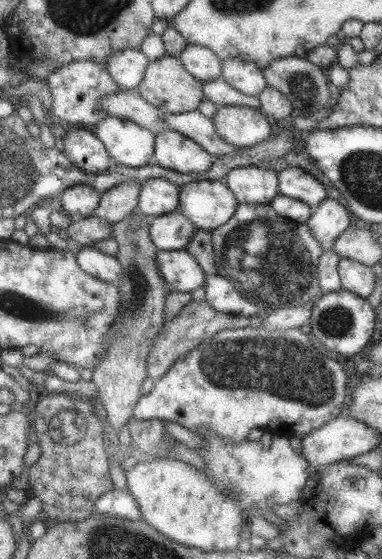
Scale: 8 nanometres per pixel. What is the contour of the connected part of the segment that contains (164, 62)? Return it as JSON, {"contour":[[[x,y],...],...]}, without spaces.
{"contour":[[[168,54],[149,62],[136,91],[147,103],[168,115],[194,111],[203,99],[202,83],[184,69],[177,56]]]}

